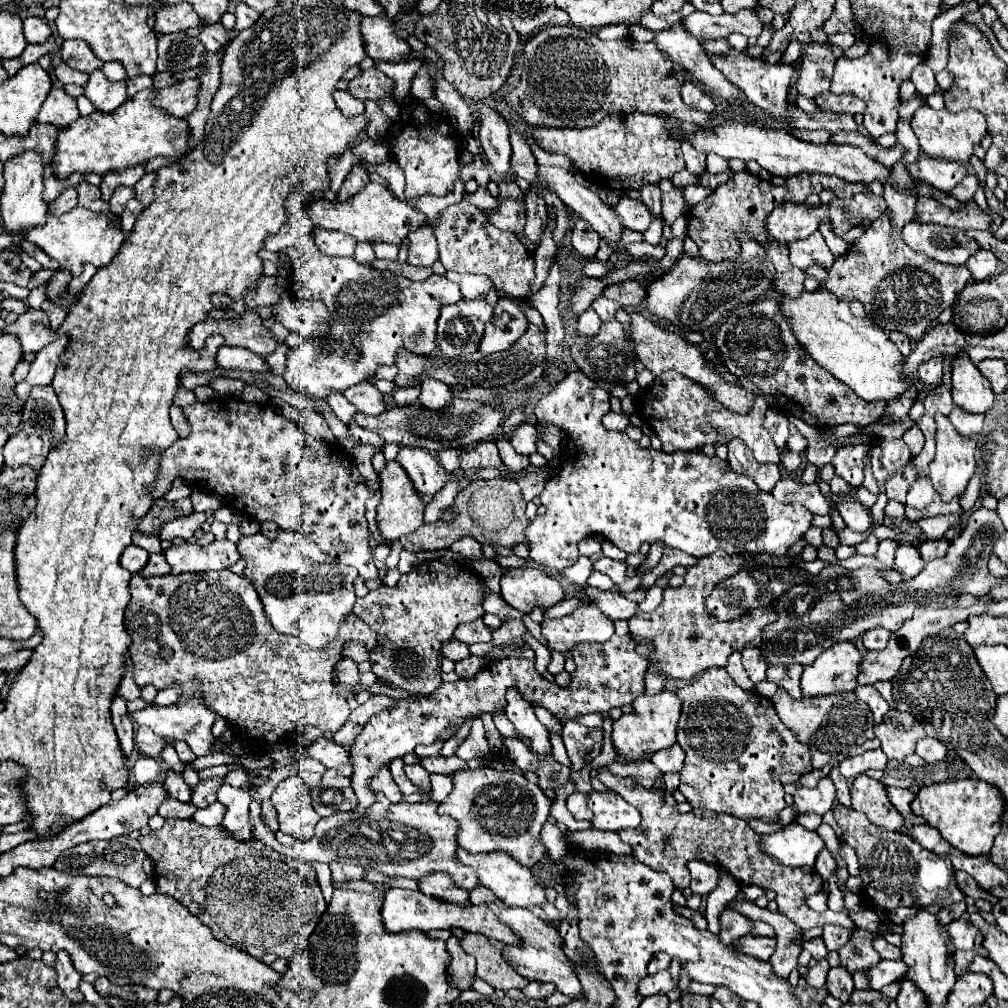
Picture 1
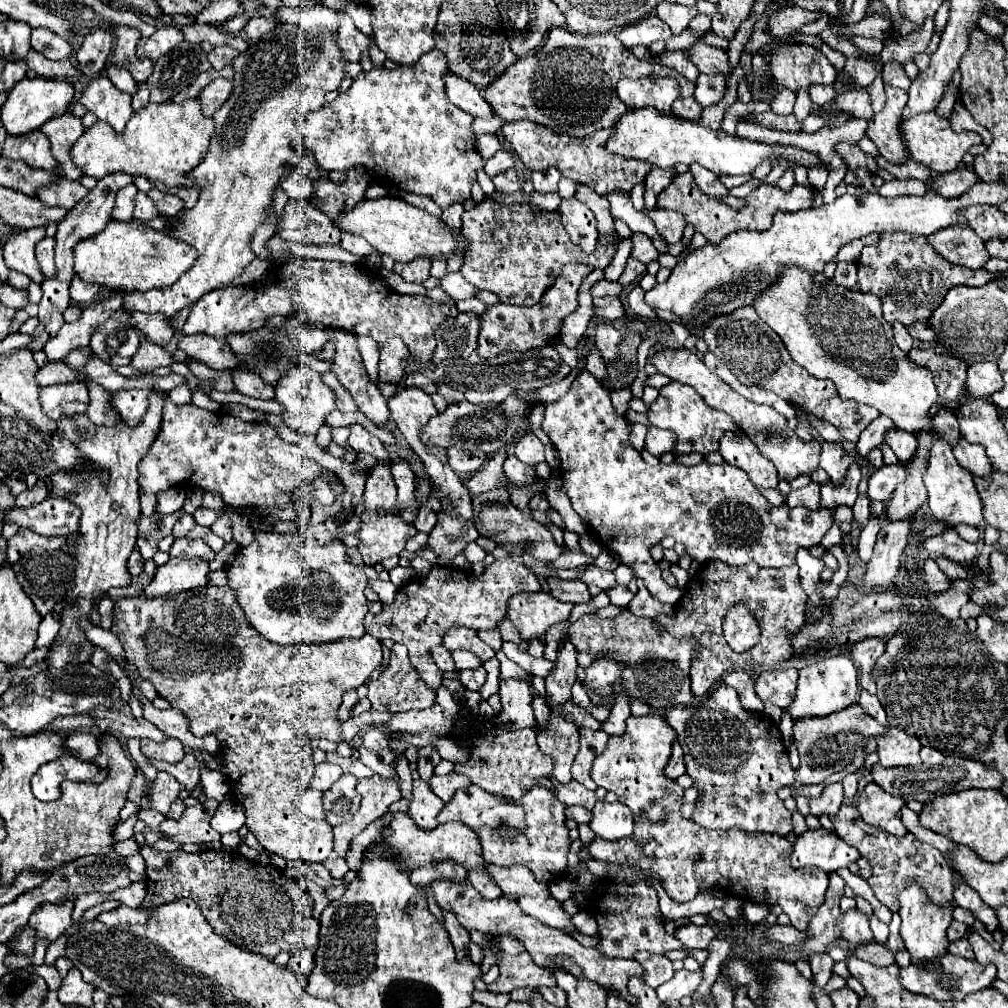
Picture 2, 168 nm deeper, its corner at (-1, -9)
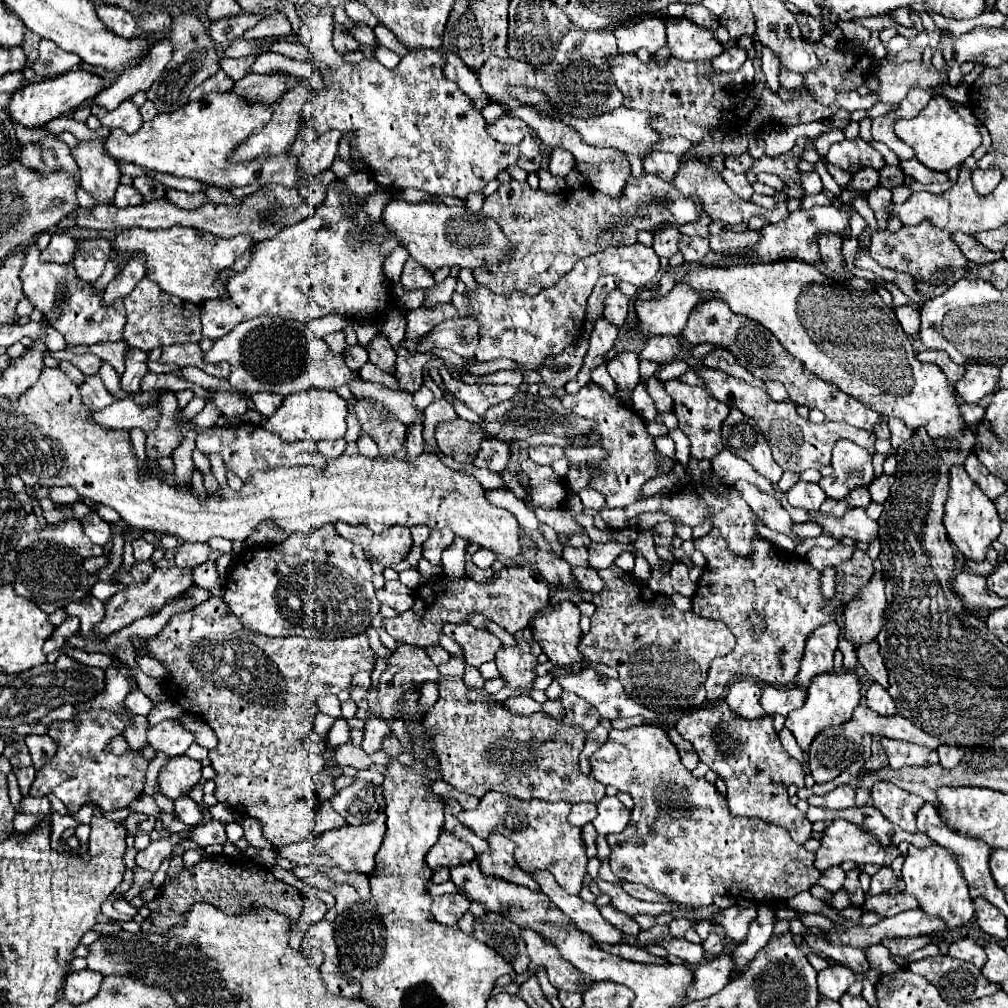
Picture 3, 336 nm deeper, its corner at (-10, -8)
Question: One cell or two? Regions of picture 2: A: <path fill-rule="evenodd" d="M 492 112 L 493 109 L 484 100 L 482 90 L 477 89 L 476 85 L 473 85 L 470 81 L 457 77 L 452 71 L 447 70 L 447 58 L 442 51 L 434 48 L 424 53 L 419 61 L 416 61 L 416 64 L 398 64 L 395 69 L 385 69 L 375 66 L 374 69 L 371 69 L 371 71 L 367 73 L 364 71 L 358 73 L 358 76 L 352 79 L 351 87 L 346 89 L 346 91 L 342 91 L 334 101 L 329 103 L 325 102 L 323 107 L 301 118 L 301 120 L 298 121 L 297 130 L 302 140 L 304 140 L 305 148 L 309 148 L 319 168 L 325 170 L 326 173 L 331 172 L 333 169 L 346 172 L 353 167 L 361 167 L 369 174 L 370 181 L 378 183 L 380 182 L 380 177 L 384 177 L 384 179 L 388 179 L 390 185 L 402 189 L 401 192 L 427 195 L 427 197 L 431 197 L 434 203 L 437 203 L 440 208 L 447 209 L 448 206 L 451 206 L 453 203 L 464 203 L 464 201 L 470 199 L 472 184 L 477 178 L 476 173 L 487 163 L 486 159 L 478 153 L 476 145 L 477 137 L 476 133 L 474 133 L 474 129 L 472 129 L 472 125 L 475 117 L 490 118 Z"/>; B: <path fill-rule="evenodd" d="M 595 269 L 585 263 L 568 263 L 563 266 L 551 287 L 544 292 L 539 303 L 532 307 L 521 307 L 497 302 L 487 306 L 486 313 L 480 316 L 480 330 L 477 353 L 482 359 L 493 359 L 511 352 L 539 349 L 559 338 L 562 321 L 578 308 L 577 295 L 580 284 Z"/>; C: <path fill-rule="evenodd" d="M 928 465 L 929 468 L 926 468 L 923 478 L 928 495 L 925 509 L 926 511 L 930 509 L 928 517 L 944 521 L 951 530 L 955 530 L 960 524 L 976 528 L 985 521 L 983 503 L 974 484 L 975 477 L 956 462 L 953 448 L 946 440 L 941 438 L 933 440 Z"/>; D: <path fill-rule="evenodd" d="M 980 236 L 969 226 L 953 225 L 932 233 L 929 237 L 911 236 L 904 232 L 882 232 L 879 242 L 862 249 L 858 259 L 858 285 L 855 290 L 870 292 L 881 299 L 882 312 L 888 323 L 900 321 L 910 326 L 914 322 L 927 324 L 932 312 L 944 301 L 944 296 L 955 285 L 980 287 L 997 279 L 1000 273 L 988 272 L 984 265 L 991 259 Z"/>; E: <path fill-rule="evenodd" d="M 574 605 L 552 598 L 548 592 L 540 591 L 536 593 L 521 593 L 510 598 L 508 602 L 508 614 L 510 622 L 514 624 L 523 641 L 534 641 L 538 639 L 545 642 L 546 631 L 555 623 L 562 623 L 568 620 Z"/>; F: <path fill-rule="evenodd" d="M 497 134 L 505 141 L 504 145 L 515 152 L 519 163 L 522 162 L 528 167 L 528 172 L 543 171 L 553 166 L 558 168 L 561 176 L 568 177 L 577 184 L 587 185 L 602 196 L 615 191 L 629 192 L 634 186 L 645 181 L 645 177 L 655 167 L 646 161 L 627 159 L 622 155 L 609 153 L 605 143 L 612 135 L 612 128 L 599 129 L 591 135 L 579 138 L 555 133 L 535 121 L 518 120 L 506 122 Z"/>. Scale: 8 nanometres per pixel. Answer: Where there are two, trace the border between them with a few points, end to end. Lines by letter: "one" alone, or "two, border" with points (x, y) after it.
A: two, border (446, 69), (442, 77), (445, 96), (456, 107), (474, 117)
B: one
C: one
D: two, border (927, 237), (927, 242), (950, 263), (959, 264), (967, 268), (983, 268)
E: one
F: one

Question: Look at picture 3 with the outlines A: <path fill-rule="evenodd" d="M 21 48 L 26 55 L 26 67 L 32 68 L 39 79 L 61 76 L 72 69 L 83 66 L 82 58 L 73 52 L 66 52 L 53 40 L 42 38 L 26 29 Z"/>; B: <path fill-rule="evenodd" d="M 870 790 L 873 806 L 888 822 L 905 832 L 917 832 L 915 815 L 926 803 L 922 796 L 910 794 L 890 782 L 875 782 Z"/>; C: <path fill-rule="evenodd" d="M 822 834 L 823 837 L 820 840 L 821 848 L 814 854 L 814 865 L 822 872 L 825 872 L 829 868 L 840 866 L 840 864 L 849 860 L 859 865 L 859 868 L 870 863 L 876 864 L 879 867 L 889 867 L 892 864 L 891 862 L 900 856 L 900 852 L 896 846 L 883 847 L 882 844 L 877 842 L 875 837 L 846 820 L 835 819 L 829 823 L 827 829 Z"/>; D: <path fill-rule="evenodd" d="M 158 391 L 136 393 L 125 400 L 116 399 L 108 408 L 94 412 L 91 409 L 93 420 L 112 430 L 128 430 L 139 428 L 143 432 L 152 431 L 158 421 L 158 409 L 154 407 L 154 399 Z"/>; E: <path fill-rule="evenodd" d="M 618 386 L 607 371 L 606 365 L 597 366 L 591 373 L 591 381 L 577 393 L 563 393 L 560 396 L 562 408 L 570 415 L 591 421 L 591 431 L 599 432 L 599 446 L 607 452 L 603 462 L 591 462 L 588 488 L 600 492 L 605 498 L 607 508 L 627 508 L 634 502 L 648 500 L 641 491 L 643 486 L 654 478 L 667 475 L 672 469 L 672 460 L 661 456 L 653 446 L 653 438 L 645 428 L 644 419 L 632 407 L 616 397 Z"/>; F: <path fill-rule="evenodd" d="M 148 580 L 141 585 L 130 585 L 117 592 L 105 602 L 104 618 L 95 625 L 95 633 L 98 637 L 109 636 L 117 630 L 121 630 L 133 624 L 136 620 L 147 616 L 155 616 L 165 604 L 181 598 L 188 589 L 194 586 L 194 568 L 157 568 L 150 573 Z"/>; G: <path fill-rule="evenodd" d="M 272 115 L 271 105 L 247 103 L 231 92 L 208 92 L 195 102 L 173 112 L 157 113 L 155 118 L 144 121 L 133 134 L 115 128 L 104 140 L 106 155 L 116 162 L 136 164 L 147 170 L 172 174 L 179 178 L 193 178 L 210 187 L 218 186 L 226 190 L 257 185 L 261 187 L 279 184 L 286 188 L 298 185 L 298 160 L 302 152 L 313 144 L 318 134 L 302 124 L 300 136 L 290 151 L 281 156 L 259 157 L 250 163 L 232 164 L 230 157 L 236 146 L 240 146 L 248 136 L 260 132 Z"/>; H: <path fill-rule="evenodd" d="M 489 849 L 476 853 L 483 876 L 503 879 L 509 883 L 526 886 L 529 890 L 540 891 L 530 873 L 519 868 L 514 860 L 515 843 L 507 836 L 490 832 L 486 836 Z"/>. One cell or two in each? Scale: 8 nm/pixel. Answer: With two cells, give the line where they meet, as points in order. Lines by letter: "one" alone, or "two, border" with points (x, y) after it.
A: two, border (41, 39), (38, 46), (39, 54), (32, 67)
B: one
C: one
D: one
E: two, border (591, 381), (594, 381), (615, 395)
F: one
G: one
H: one

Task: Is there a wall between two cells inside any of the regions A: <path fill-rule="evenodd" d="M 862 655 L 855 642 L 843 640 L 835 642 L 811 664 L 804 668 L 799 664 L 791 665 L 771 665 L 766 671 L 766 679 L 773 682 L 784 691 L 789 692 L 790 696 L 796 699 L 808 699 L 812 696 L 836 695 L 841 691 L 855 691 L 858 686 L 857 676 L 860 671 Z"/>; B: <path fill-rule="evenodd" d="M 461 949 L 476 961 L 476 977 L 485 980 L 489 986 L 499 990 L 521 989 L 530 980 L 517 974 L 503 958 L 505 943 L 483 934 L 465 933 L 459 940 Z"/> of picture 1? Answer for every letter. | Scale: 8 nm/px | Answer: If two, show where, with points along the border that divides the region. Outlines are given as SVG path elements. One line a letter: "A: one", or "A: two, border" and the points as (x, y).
A: two, border (803, 668), (799, 676), (802, 698)
B: one

